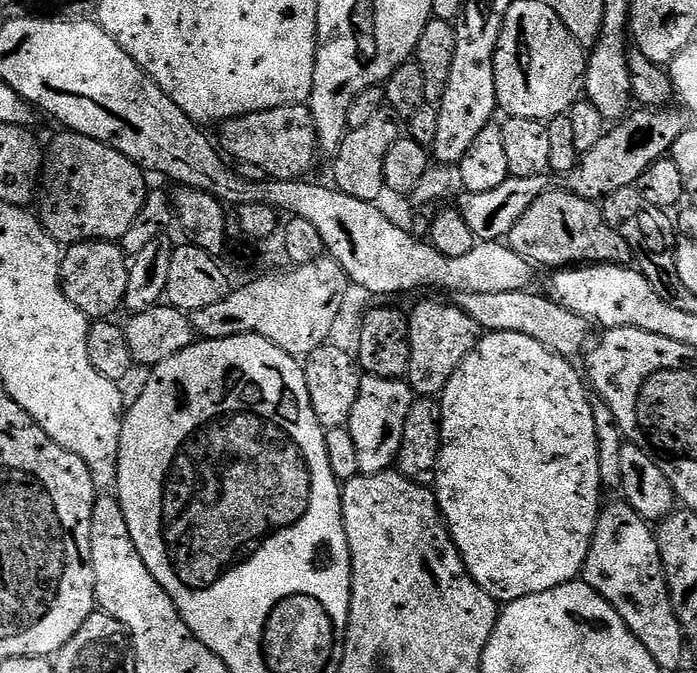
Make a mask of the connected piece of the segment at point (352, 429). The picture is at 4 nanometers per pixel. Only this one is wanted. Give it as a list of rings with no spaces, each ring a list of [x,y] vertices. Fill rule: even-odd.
[[[365,375],[358,392],[352,417],[346,429],[357,452],[359,471],[365,476],[378,476],[389,471],[397,463],[403,446],[404,428],[414,405],[414,393],[403,379],[387,380],[381,376]],[[368,388],[376,388],[371,392]]]

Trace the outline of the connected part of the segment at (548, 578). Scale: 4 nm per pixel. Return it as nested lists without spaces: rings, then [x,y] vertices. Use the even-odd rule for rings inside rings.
[[[490,332],[481,337],[476,349],[464,359],[460,369],[453,374],[448,385],[444,387],[442,399],[438,404],[439,415],[444,415],[444,421],[440,420],[438,424],[442,443],[438,463],[440,473],[436,476],[436,484],[434,483],[436,502],[440,505],[440,514],[448,526],[453,542],[456,543],[456,549],[460,551],[460,557],[468,567],[468,573],[474,578],[477,586],[497,602],[521,600],[527,596],[549,592],[563,584],[570,584],[583,573],[584,563],[588,561],[588,552],[592,548],[596,524],[602,511],[600,432],[596,429],[596,412],[592,409],[593,397],[590,395],[589,385],[581,373],[581,377],[576,373],[572,364],[575,363],[569,357],[551,352],[549,348],[542,346],[542,342],[526,338],[526,334]]]

